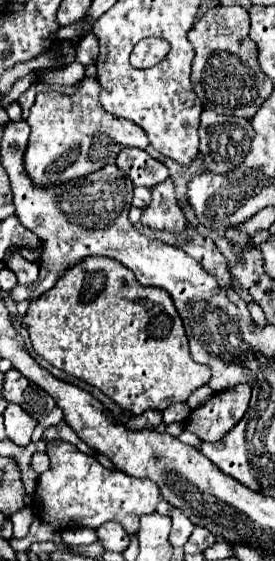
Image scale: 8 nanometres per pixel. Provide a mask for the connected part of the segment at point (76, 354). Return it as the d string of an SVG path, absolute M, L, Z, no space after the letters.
M87 257L73 269L67 269L53 289L31 301L23 323L37 355L57 369L99 387L133 415L147 409L163 411L173 403L187 401L191 391L205 385L211 375L207 365L199 365L191 359L183 321L169 293L159 287L143 287L127 267L107 257Z

